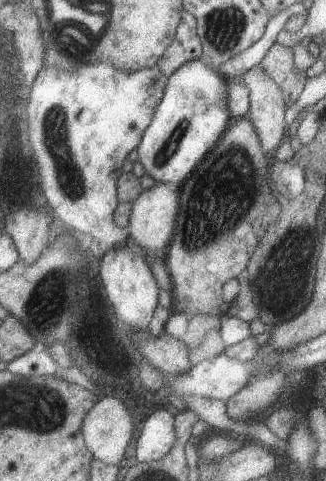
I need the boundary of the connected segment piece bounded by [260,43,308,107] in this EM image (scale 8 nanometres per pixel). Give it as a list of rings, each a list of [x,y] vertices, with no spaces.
[[[275,43],[264,56],[260,66],[264,68],[262,72],[266,72],[268,77],[272,78],[272,81],[276,82],[282,90],[287,107],[294,106],[294,102],[298,100],[308,79],[306,78],[307,72],[298,70],[294,66],[291,48]]]

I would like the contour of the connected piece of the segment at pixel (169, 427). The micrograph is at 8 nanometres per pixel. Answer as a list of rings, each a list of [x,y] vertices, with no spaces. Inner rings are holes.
[[[160,407],[144,422],[140,439],[136,442],[138,463],[155,462],[166,456],[174,444],[175,413]]]

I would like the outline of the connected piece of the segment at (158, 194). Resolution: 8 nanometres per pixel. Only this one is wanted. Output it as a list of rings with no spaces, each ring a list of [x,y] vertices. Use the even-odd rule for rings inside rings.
[[[157,184],[154,188],[145,190],[143,194],[136,198],[131,204],[131,216],[127,227],[129,240],[136,242],[142,250],[158,252],[166,249],[168,242],[174,236],[177,226],[177,215],[179,206],[179,188],[172,188],[171,185]]]

